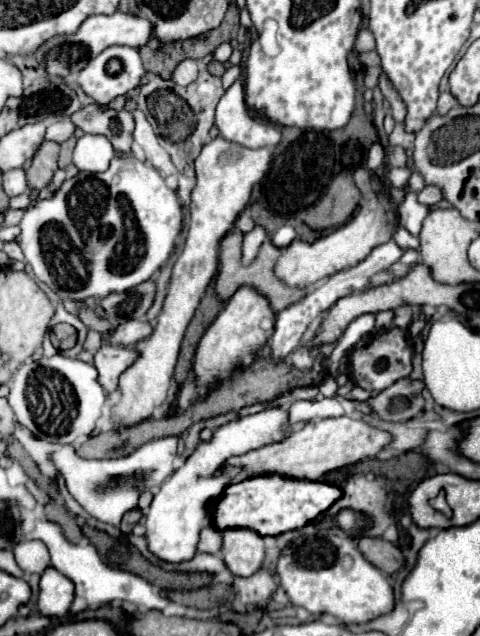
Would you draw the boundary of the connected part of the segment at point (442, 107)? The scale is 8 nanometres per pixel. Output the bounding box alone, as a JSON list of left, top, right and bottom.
[434,92,456,114]

